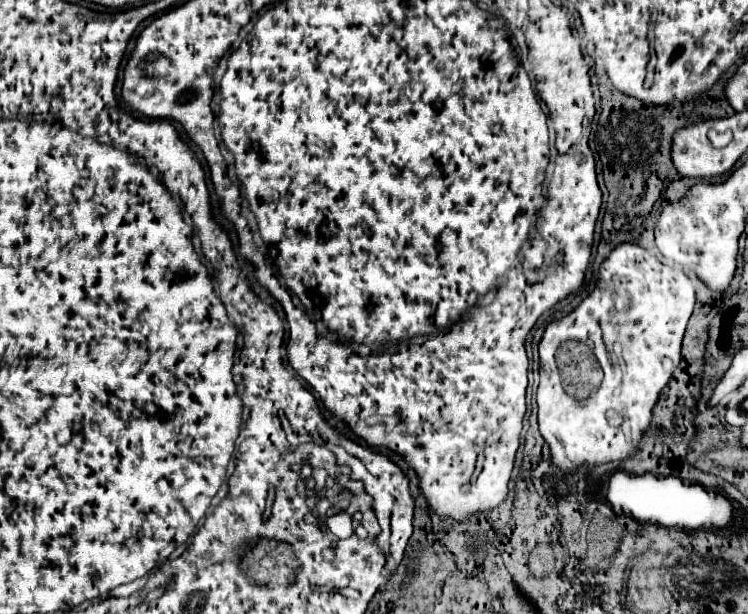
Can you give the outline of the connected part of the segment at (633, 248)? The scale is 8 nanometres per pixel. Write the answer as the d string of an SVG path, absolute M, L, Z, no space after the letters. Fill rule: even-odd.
M622 243L602 263L596 289L578 309L546 327L540 341L540 385L536 403L540 435L550 447L552 463L558 469L578 473L586 465L624 461L638 453L642 435L652 423L652 409L680 365L680 345L692 309L694 285L682 269L660 263L634 243ZM612 303L616 305L614 309L618 309L616 313L612 311ZM570 339L594 349L594 357L602 365L604 381L594 397L596 403L578 403L558 385L554 355L558 347Z

